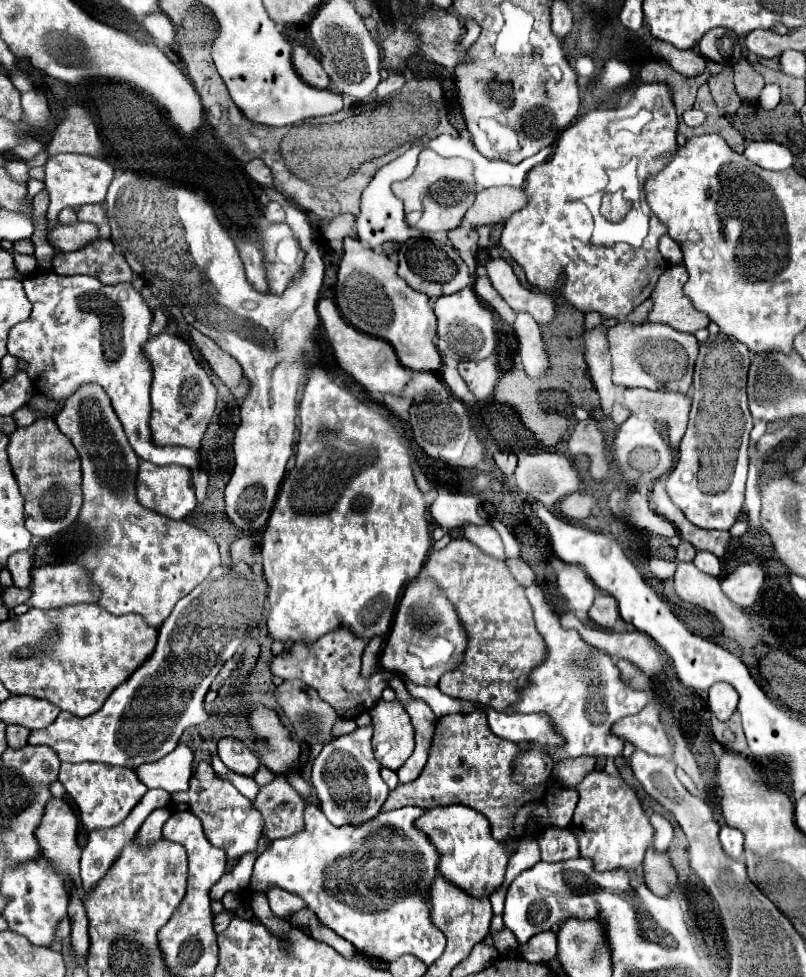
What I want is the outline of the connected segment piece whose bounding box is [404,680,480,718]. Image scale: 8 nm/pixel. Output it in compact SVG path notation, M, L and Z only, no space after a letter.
M404 682L406 684L406 690L412 698L416 700L422 700L426 702L432 712L436 714L436 718L440 716L446 716L446 714L470 714L472 710L478 710L480 706L476 702L464 702L460 698L452 698L452 696L446 696L442 694L436 686L434 688L428 688L428 686L414 686L412 682Z

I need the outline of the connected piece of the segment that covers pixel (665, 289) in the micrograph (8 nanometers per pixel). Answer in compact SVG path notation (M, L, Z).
M674 264L662 272L654 292L650 296L652 310L648 312L650 322L664 322L678 332L694 334L710 324L704 312L692 308L690 300L682 294L682 286L688 280L684 264Z

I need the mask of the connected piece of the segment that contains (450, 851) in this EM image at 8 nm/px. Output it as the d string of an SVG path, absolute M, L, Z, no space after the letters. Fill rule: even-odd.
M460 804L440 806L440 808L426 810L426 814L420 820L416 820L416 826L422 832L426 832L428 838L434 842L436 850L442 852L440 872L446 880L476 896L490 894L502 884L510 852L502 842L492 840L490 824L486 816Z

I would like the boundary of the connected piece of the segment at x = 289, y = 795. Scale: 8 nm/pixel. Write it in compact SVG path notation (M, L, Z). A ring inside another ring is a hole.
M276 776L268 786L262 786L256 800L254 800L254 808L264 816L264 836L270 840L278 840L278 838L290 838L294 834L298 834L300 830L304 830L304 808L306 802L302 800L302 796L290 786L290 782L286 780L286 776Z

